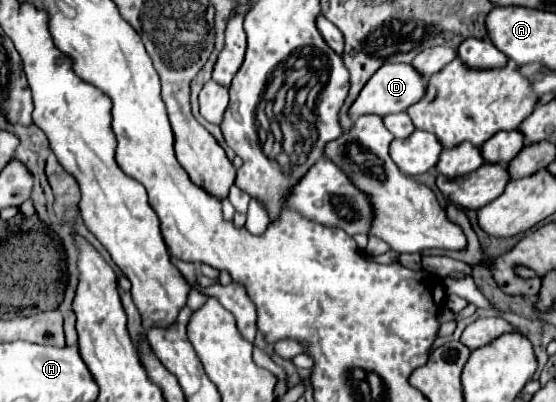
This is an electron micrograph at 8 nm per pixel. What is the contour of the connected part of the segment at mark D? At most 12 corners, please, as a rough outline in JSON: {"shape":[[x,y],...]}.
{"shape":[[384,63],[350,107],[352,119],[402,113],[426,93],[410,63]]}

